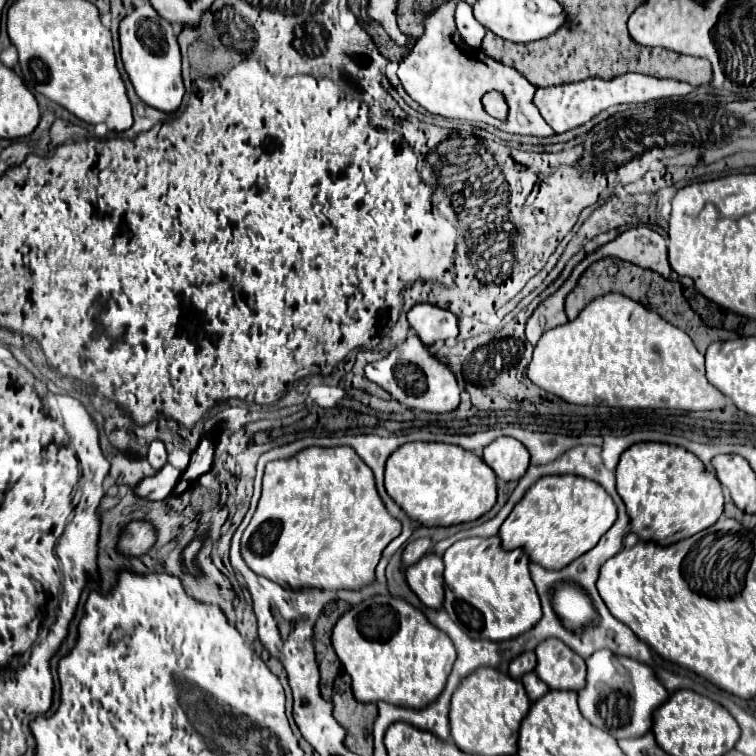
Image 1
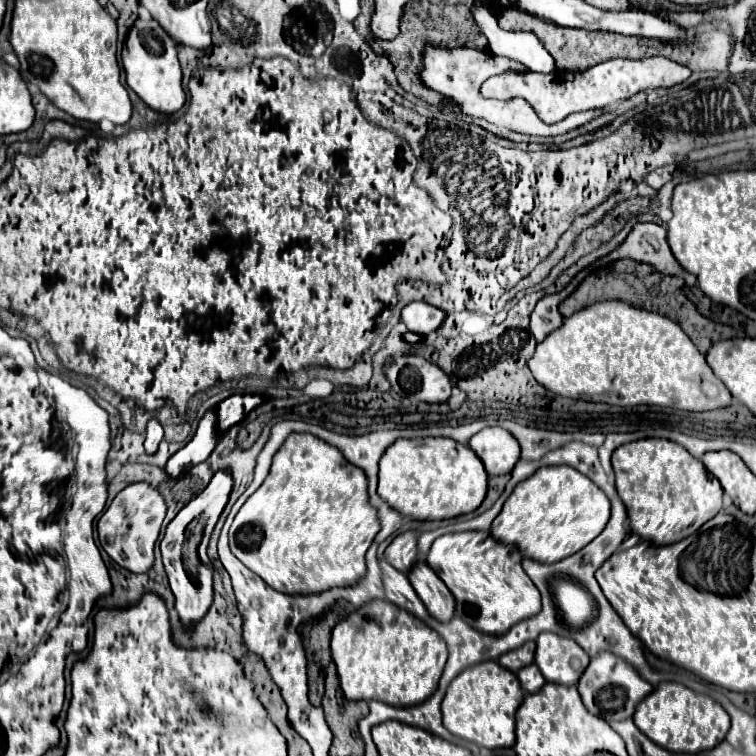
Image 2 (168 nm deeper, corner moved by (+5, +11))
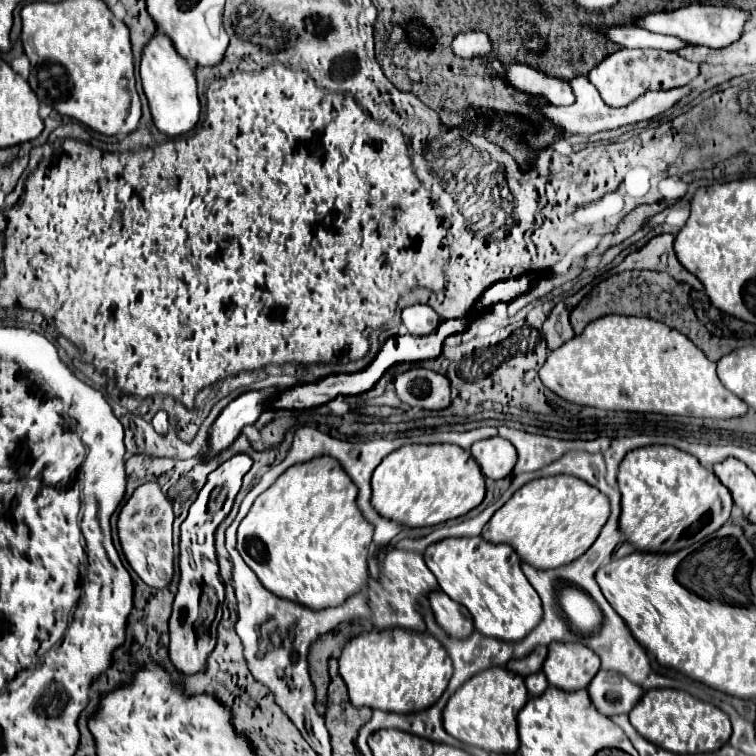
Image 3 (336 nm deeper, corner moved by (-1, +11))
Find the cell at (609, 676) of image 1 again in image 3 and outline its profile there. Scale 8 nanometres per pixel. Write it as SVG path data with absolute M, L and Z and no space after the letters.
M599 671L587 691L597 711L607 717L629 713L643 695L639 685L613 671Z

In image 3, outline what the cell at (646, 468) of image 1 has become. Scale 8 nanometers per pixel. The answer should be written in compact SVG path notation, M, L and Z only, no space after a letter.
M651 445L629 451L619 465L617 485L621 491L619 529L625 541L645 553L669 555L697 543L697 533L699 537L715 533L729 521L733 507L727 487L693 455L677 447Z

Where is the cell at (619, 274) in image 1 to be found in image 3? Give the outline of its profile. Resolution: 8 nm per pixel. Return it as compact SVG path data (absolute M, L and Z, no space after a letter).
M623 271L615 277L609 277L607 281L603 281L599 287L595 287L569 315L571 325L575 329L575 333L579 335L591 321L617 313L617 315L637 315L637 317L651 317L657 319L677 331L681 331L683 335L687 335L705 355L709 361L719 361L723 355L731 353L733 349L737 349L737 341L731 339L731 343L727 343L725 339L719 339L715 335L711 335L695 317L693 307L691 307L691 299L689 299L689 285L685 283L677 283L675 279L671 279L665 273L653 273L653 271Z

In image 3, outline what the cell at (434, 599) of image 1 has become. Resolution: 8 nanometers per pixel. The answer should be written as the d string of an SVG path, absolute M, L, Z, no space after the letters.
M435 591L433 595L429 595L429 607L435 615L435 621L441 625L441 629L445 629L449 637L465 639L475 631L469 611L457 601L449 599L449 595L445 595L443 591Z

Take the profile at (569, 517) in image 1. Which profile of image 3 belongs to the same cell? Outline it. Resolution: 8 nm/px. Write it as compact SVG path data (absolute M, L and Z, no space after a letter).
M553 475L533 479L513 493L513 497L487 521L481 537L491 543L511 545L521 561L535 569L555 569L579 559L597 539L609 517L609 501L599 489L573 475Z

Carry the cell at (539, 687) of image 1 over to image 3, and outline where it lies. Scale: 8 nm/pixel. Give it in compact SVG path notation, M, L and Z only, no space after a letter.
M543 671L529 675L529 677L525 679L525 683L527 683L527 689L529 689L529 695L531 695L531 697L541 695L541 693L549 687L549 681L547 681L547 677L545 677Z

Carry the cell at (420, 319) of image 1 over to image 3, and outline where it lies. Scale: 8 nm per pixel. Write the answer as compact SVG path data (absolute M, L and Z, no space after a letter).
M413 305L403 309L403 325L411 335L429 335L439 327L439 315L427 305Z

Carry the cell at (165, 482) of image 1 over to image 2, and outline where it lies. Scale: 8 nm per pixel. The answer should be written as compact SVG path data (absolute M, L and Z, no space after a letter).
M207 411L205 417L199 421L199 429L195 433L195 437L179 449L179 453L175 453L175 457L171 457L171 461L167 461L167 465L163 467L165 475L169 479L181 477L183 473L187 473L191 467L199 465L201 461L205 461L211 451L215 449L219 441L219 433L217 433L217 417L215 411Z

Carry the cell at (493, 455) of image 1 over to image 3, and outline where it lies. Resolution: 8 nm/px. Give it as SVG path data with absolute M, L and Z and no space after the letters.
M501 437L477 441L471 447L471 455L479 463L483 475L487 479L495 479L495 481L509 477L517 463L515 447Z

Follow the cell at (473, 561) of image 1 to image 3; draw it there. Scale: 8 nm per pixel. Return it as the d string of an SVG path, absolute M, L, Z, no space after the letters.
M451 537L443 539L439 543L433 543L425 553L423 559L427 567L437 577L439 587L457 603L461 603L473 617L475 629L485 635L499 641L521 641L531 633L531 629L541 621L543 607L537 591L531 587L527 577L521 571L521 559L509 545L495 545L485 541L483 537Z

